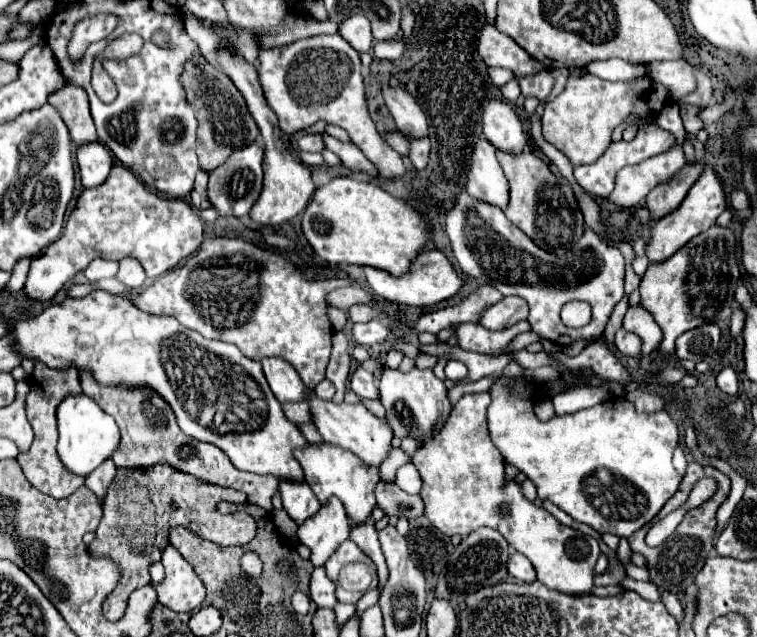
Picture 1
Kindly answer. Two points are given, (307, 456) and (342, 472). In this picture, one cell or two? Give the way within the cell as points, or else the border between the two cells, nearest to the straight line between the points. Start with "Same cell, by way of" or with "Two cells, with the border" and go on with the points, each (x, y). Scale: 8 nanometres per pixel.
Same cell, by way of (325, 471)

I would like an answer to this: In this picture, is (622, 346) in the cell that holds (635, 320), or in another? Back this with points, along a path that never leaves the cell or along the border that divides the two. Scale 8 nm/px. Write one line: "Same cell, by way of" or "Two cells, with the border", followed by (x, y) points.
Two cells, with the border (623, 327), (626, 328), (628, 331), (634, 332), (637, 336), (639, 336), (641, 357)

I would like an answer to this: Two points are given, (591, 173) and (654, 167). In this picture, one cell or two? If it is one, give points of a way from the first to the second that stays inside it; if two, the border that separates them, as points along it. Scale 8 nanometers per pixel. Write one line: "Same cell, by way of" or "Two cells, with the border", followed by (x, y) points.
Two cells, with the border (613, 191), (616, 186), (617, 174), (624, 167), (640, 164), (649, 158), (654, 158), (667, 152)

